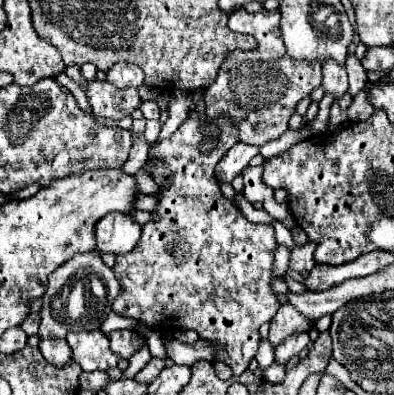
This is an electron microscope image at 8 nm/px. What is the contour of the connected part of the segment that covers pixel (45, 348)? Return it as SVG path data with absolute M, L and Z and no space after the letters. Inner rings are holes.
M49 336L39 342L39 350L45 356L45 360L53 366L65 366L67 362L71 362L71 348L65 338Z

